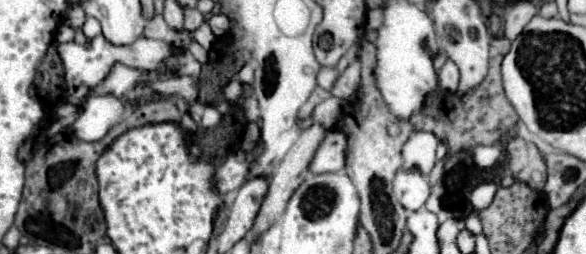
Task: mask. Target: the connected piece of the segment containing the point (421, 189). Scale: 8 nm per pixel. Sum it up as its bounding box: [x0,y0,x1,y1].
[394,168,430,210]

